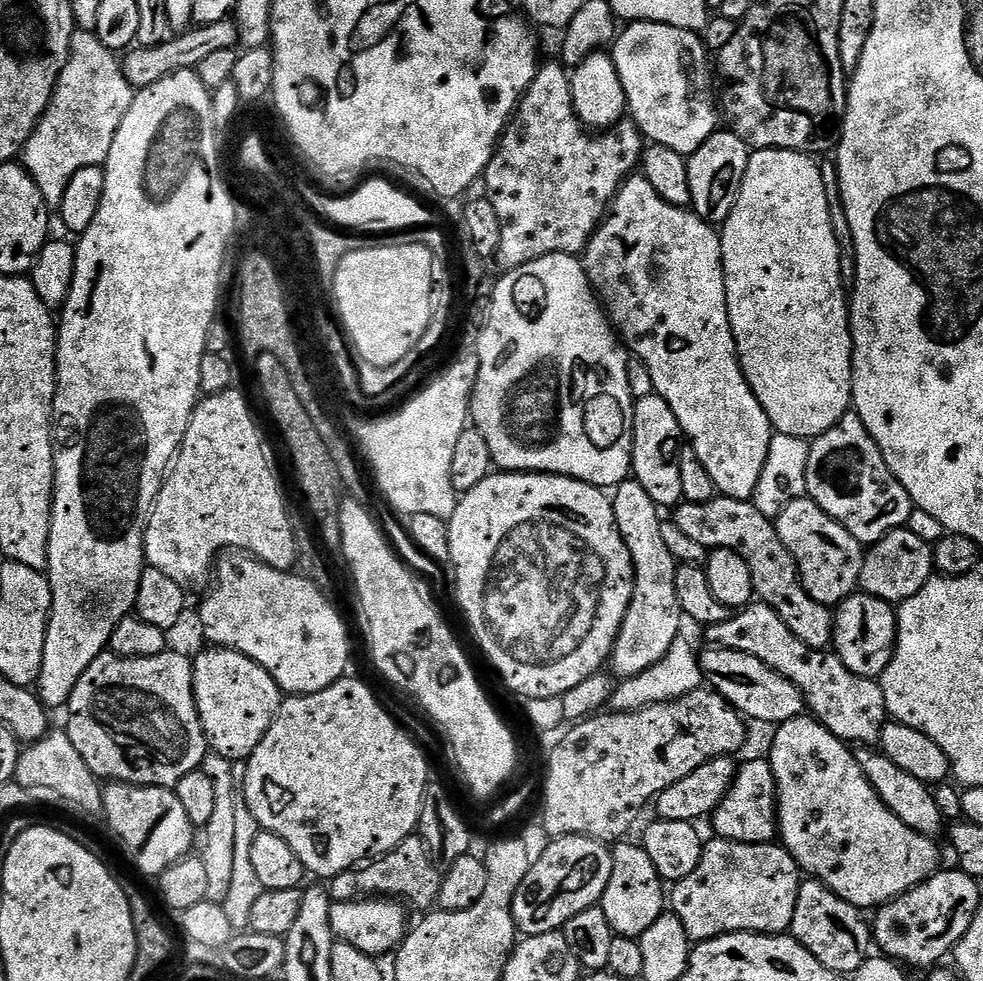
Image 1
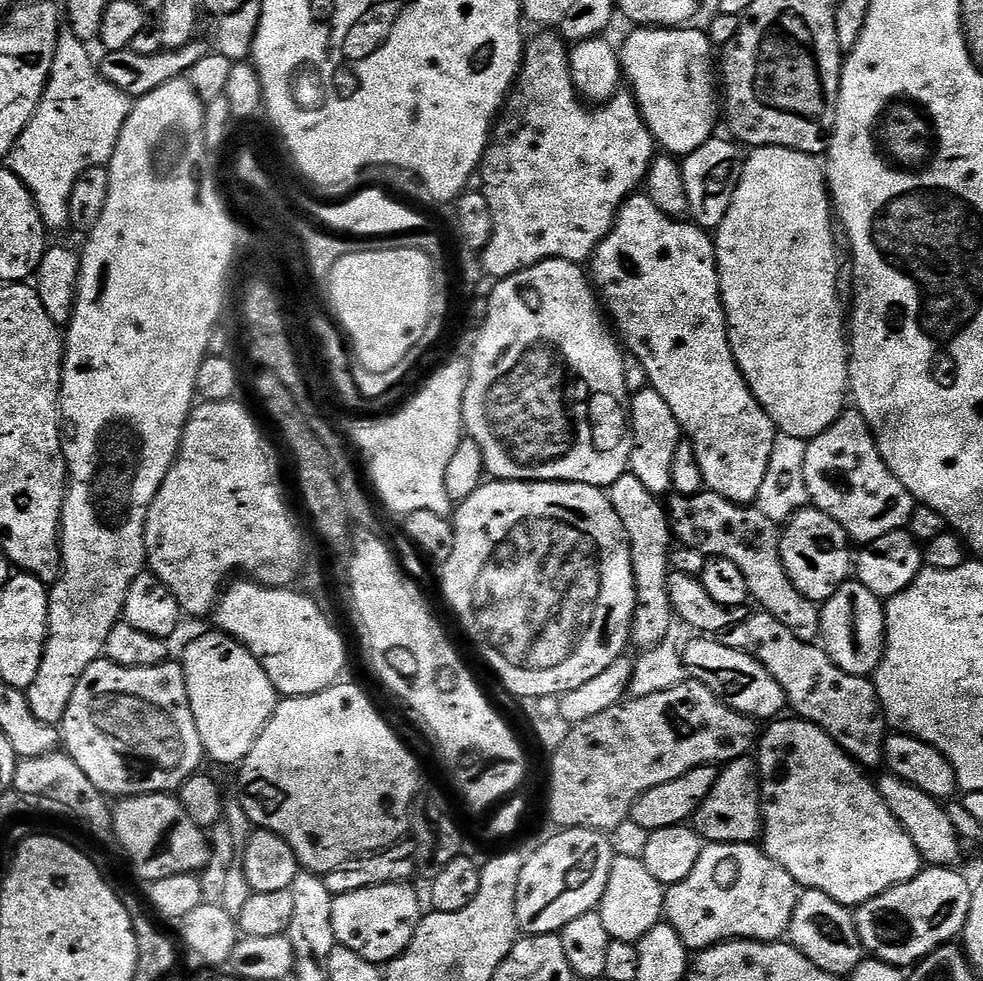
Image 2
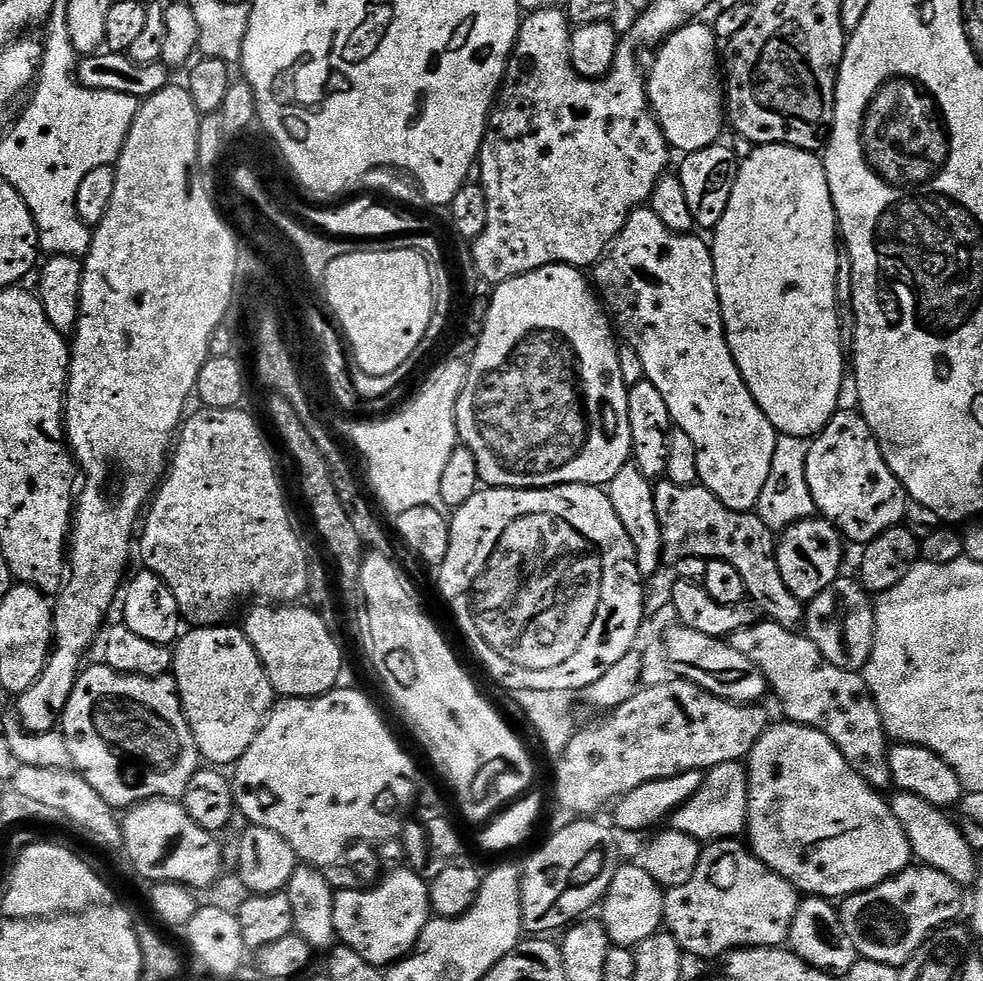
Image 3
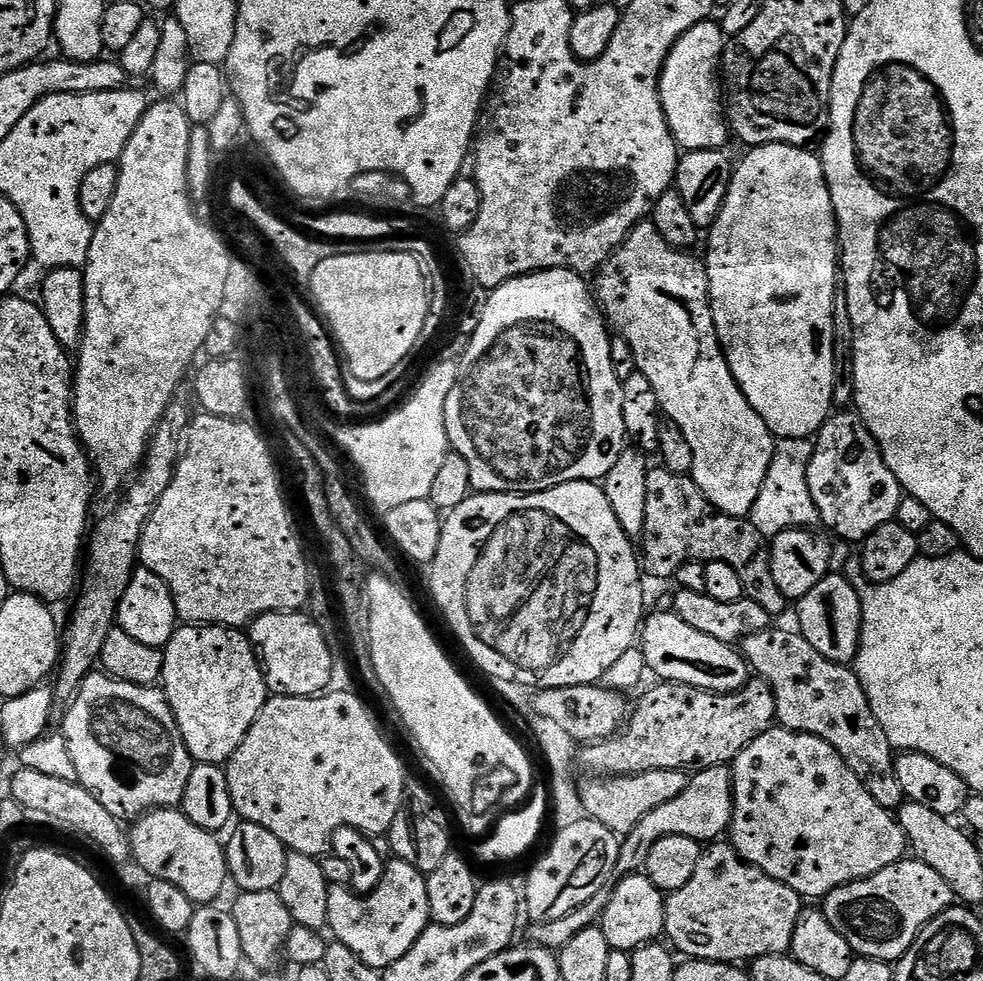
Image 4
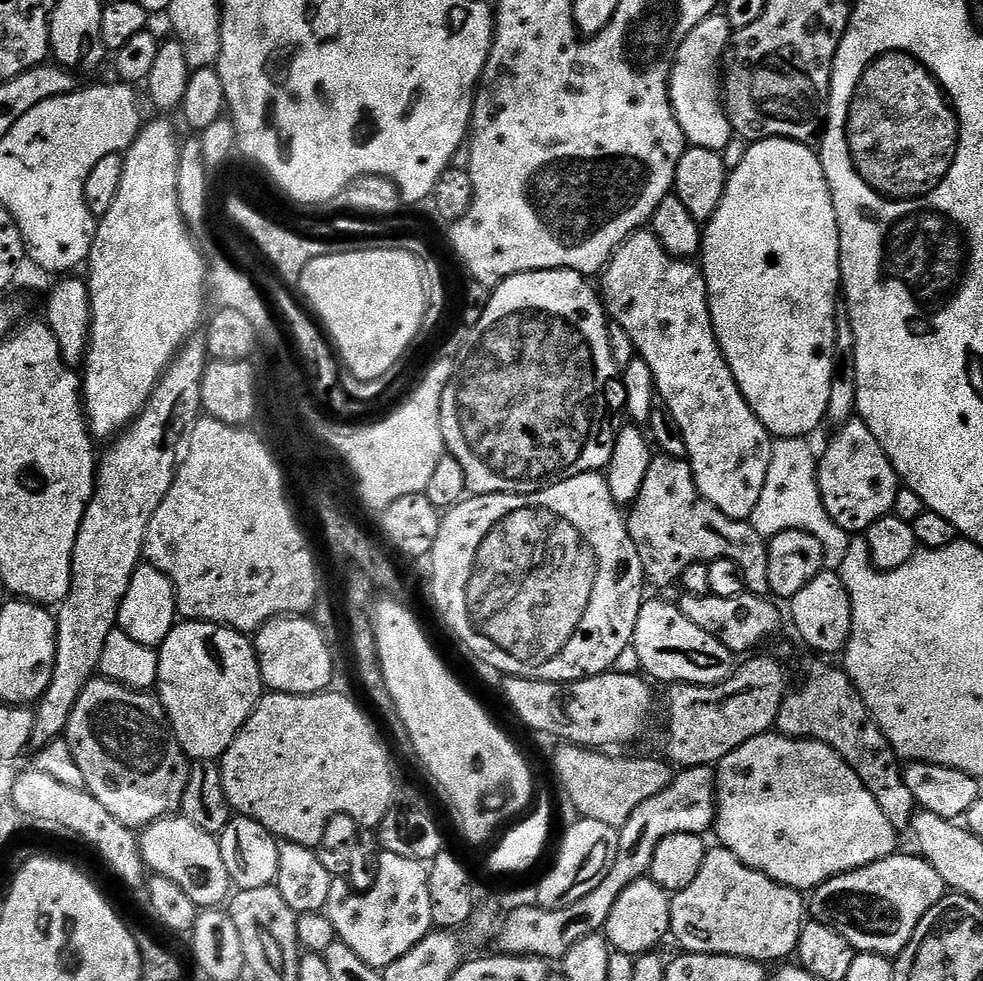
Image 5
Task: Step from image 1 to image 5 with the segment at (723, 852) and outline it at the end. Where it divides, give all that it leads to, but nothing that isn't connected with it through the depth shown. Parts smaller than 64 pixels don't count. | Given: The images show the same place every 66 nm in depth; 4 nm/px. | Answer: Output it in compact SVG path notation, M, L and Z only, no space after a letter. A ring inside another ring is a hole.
M719 846L709 847L704 853L704 861L702 862L702 870L698 870L698 878L694 878L694 882L690 882L690 886L686 886L686 890L675 893L671 897L672 913L670 914L671 939L676 939L681 944L685 953L697 952L698 954L714 954L715 956L733 956L734 958L746 958L747 960L755 960L757 962L769 962L768 960L780 960L776 962L784 962L787 956L791 957L795 953L798 946L798 938L800 932L804 929L806 923L806 900L801 893L795 888L788 888L784 884L779 884L770 879L769 876L763 876L761 872L756 872L752 868L747 868L737 856L730 854L728 850Z

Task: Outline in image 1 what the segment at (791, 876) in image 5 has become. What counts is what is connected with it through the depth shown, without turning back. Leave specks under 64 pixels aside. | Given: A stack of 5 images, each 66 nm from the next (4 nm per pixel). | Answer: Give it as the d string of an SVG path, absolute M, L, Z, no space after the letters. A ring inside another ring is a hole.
M808 714L798 718L790 718L790 722L779 725L773 732L776 733L772 736L772 745L768 748L766 759L768 765L774 770L774 778L776 779L776 823L778 825L778 836L782 841L782 847L796 860L796 865L800 868L801 873L819 880L820 883L826 885L834 894L838 894L838 898L850 902L861 910L875 910L882 904L888 904L894 898L906 894L914 886L921 884L923 880L928 880L936 875L941 867L940 848L936 845L937 841L933 837L923 836L918 830L912 830L910 826L906 826L906 822L902 822L902 818L898 818L888 809L886 802L882 802L882 798L876 793L874 786L866 778L862 766L856 760L855 751L849 745L838 739L834 734L830 734L830 730L826 730L824 724L821 724L819 720Z

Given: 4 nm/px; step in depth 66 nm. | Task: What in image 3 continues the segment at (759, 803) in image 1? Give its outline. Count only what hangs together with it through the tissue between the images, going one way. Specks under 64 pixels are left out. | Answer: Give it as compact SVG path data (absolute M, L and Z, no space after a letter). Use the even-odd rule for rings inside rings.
M739 760L707 769L702 786L670 817L670 827L701 842L730 840L745 835L748 826L748 769Z

